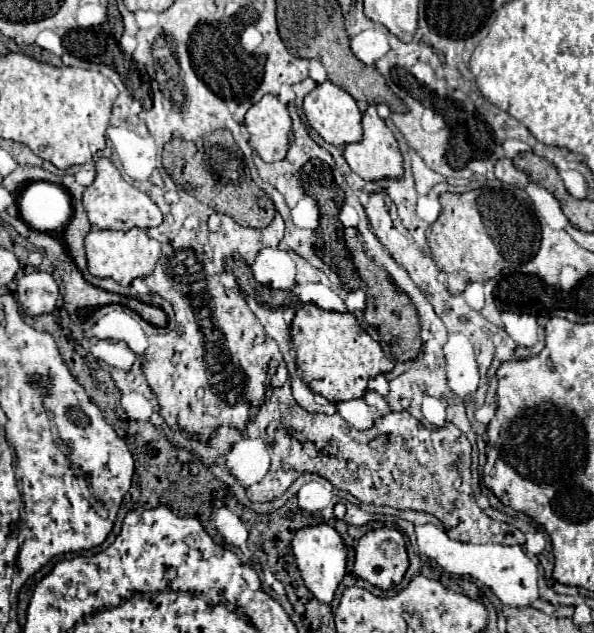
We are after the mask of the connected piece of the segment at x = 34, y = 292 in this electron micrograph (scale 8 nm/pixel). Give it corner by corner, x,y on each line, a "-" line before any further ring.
33,271
17,281
17,301
25,315
37,317
51,313
59,297
59,287
51,273

